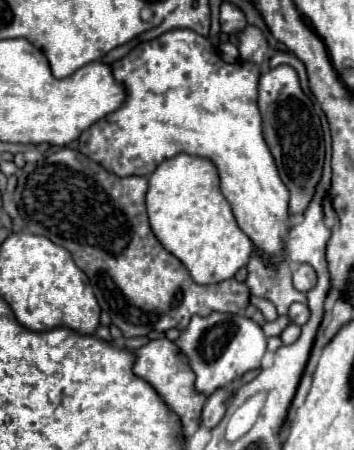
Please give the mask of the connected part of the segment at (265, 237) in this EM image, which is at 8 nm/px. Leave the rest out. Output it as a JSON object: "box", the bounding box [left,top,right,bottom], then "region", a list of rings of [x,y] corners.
{"box":[79,30,291,266],"region":[[[169,30],[169,32],[161,34],[159,38],[155,38],[151,42],[139,44],[125,58],[113,62],[113,74],[115,74],[115,80],[125,82],[125,86],[127,86],[127,100],[125,100],[125,104],[119,110],[107,114],[99,122],[95,122],[91,126],[91,134],[89,134],[89,128],[81,134],[81,138],[79,138],[79,152],[83,152],[85,156],[89,156],[91,160],[99,162],[105,170],[109,170],[109,172],[113,172],[117,176],[135,176],[135,174],[137,176],[149,176],[163,160],[173,158],[179,152],[191,154],[191,156],[209,158],[217,166],[217,170],[219,170],[219,176],[221,176],[221,192],[227,198],[227,202],[231,204],[239,228],[251,238],[251,242],[255,244],[255,248],[261,250],[261,258],[269,266],[277,266],[279,262],[283,262],[285,260],[285,236],[287,236],[287,232],[291,228],[291,224],[289,224],[291,222],[291,216],[289,216],[289,190],[281,182],[281,178],[277,174],[277,166],[273,162],[273,156],[271,156],[271,152],[269,152],[269,148],[267,148],[267,144],[263,140],[261,114],[259,114],[259,108],[257,108],[257,82],[259,82],[259,76],[261,76],[259,66],[257,64],[251,64],[251,62],[243,62],[243,60],[239,60],[237,64],[227,64],[227,62],[223,62],[219,58],[219,54],[217,54],[217,50],[215,50],[215,46],[211,44],[209,38],[205,38],[201,34],[193,34],[193,30]]]}

